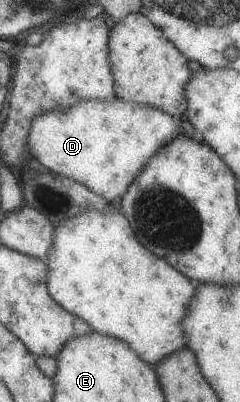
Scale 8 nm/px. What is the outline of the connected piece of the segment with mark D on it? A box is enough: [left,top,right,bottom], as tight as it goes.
[26,99,183,203]

